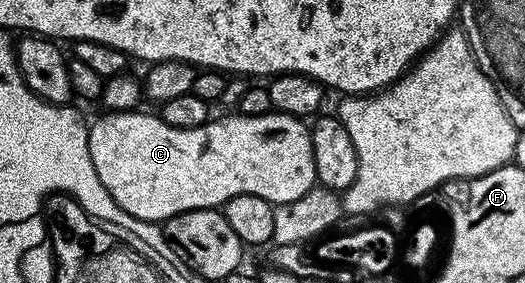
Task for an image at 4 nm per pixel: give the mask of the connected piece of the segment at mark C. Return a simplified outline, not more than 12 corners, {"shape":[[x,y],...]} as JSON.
{"shape":[[270,111],[88,126],[91,163],[135,219],[317,185],[313,135]]}

